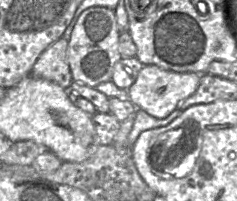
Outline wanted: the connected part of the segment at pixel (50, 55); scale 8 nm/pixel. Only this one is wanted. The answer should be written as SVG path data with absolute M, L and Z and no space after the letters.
M60 38L50 45L35 62L32 75L69 90L73 82L67 60L68 41Z

